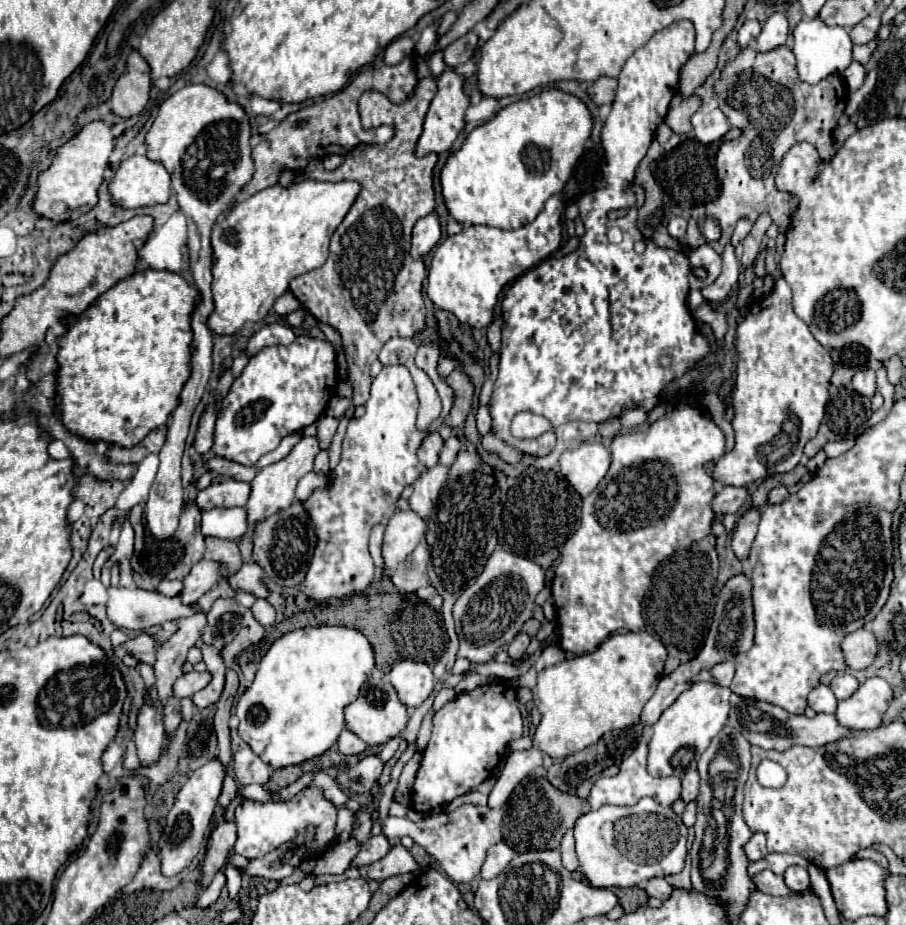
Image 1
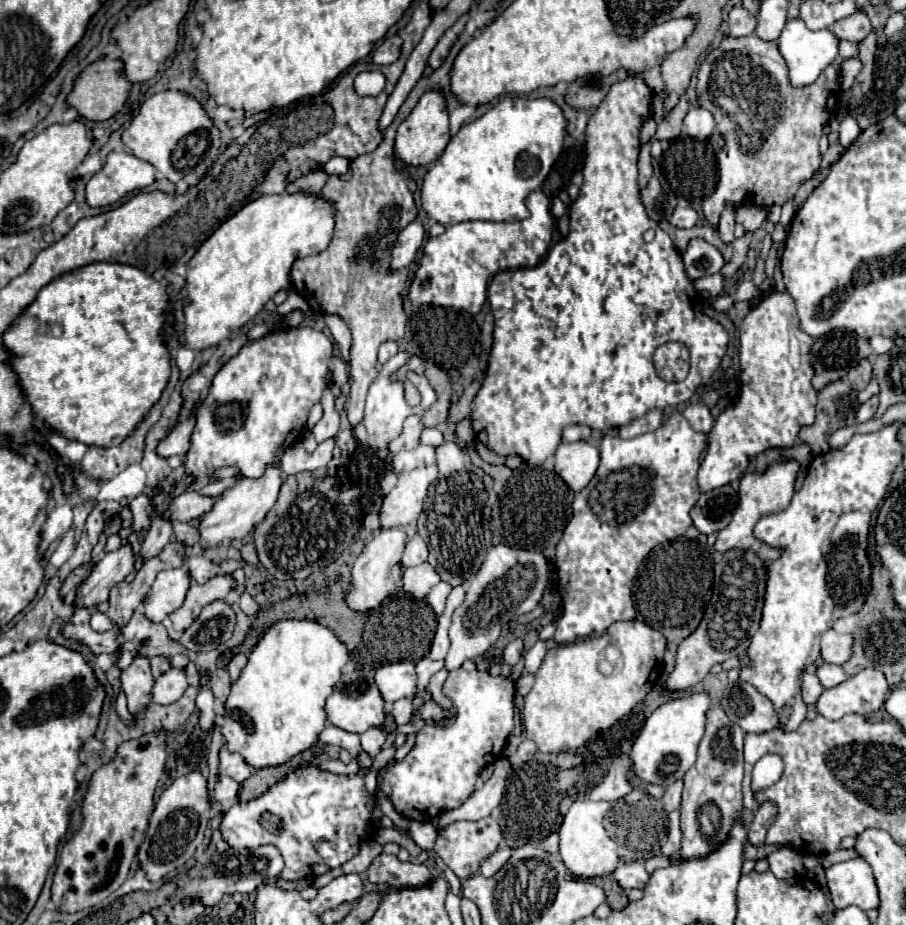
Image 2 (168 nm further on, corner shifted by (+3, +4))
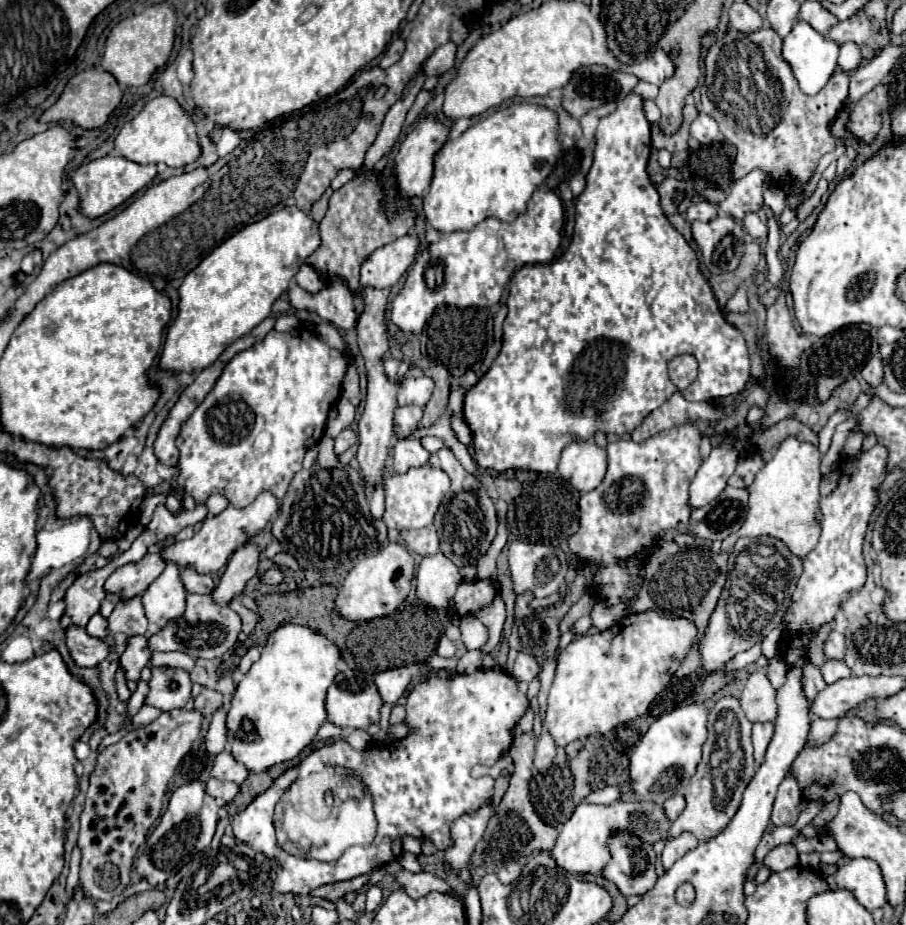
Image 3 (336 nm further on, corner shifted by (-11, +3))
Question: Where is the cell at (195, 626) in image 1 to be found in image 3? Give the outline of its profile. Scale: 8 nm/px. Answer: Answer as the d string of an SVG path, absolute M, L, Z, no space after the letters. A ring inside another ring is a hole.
M251 537L243 547L239 547L231 555L227 571L221 577L219 587L213 591L213 599L217 603L229 603L233 597L237 597L245 589L245 583L257 573L257 565L259 565L259 545Z

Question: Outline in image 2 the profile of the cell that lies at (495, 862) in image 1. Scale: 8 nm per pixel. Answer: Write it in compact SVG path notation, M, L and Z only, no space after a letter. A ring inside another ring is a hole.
M507 846L499 848L495 854L491 854L491 856L481 864L481 874L483 874L483 876L493 876L493 874L509 860L509 856L511 856L511 848L507 848Z

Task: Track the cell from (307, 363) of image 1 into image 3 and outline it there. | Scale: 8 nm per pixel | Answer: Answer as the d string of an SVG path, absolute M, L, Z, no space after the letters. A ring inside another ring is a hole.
M307 329L291 333L271 331L263 341L255 343L255 347L235 355L235 359L231 359L231 363L227 363L223 369L205 401L181 425L175 441L179 449L177 485L191 495L195 503L205 503L209 495L219 493L239 509L251 505L263 491L271 491L277 499L281 499L293 475L301 471L305 451L311 445L317 445L323 437L327 413L341 395L345 371L345 355L329 347Z

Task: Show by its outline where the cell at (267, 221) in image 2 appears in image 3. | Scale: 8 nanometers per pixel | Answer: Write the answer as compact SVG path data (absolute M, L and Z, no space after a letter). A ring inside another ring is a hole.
M297 207L271 213L223 241L183 279L179 313L167 329L159 369L199 373L215 363L227 345L269 317L275 299L289 289L289 281L319 243L319 225Z

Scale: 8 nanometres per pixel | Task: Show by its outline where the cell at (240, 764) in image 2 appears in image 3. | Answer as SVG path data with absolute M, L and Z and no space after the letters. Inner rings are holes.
M223 751L223 753L217 755L215 761L213 761L211 777L215 777L215 779L243 783L243 781L247 779L247 775L249 775L249 771L247 771L241 763L237 763L229 751Z

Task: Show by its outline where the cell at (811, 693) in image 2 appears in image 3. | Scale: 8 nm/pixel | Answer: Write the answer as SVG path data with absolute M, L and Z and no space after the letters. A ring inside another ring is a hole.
M807 663L807 665L803 667L803 693L805 693L805 697L807 697L809 701L813 701L815 695L817 695L825 685L827 685L827 683L823 681L819 667L815 667L813 663Z

